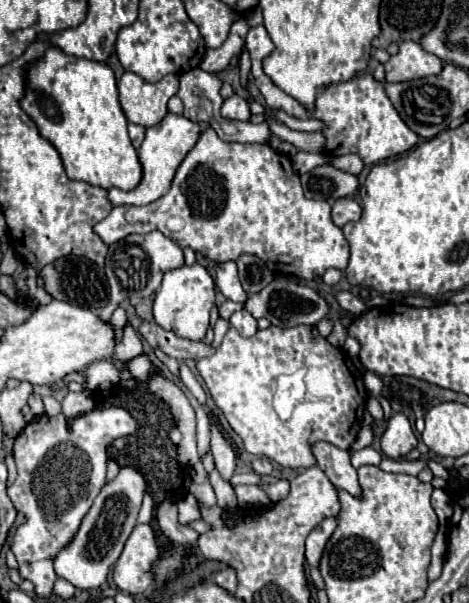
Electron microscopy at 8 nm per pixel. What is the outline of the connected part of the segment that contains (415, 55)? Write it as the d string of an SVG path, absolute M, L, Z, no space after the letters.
M404 41L400 43L400 51L392 55L384 67L386 67L386 81L400 83L400 81L422 79L428 75L440 75L442 61L436 55L426 53L418 43Z

